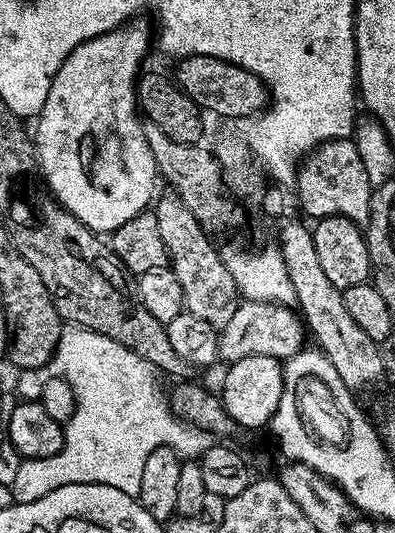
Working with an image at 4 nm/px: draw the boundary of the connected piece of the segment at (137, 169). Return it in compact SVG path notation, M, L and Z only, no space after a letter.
M128 20L108 34L90 38L73 48L57 76L53 76L49 96L34 123L35 130L33 126L37 170L47 177L47 186L52 190L48 191L60 206L100 236L110 235L112 230L121 228L125 220L133 220L133 216L148 209L156 197L157 171L153 152L146 143L141 114L137 109L139 65L147 49L153 46L153 30L139 21L143 20Z

